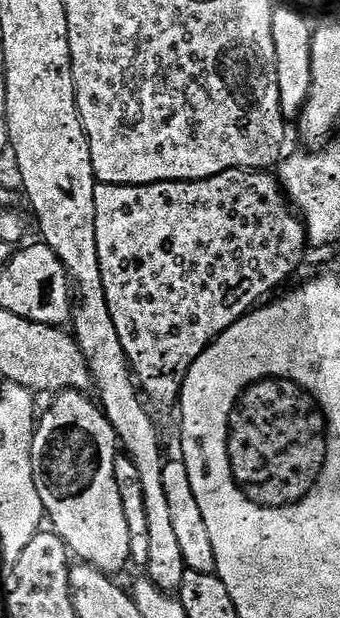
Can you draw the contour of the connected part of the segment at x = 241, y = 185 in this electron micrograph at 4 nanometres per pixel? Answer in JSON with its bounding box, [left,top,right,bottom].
[94,169,309,414]

